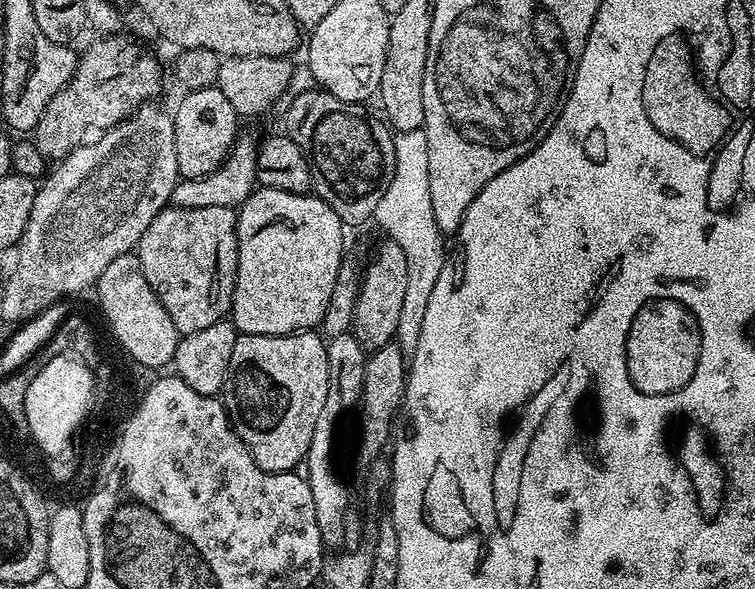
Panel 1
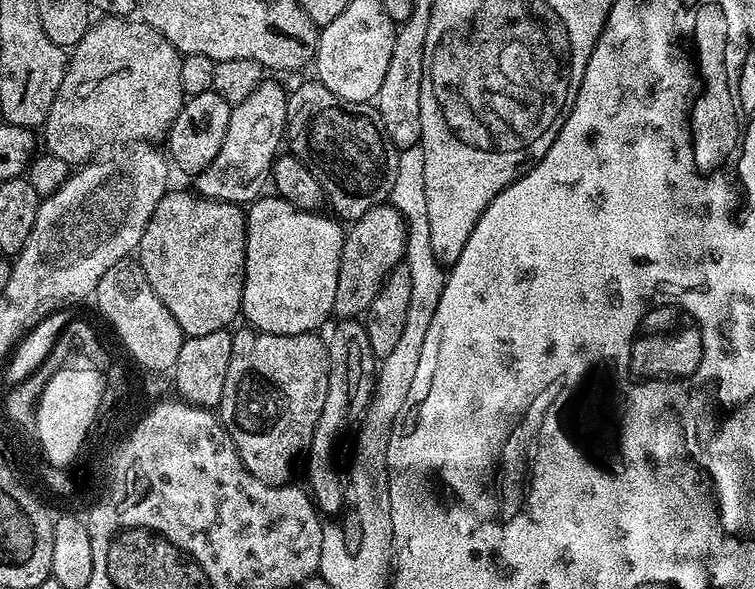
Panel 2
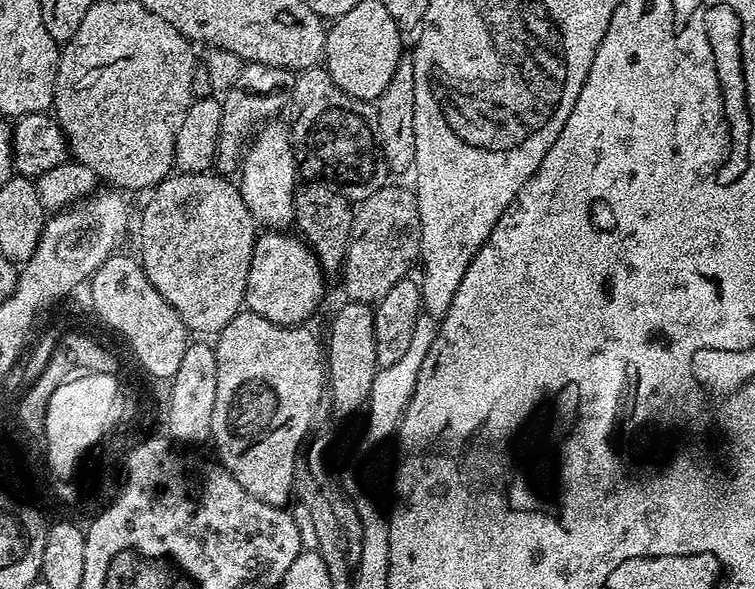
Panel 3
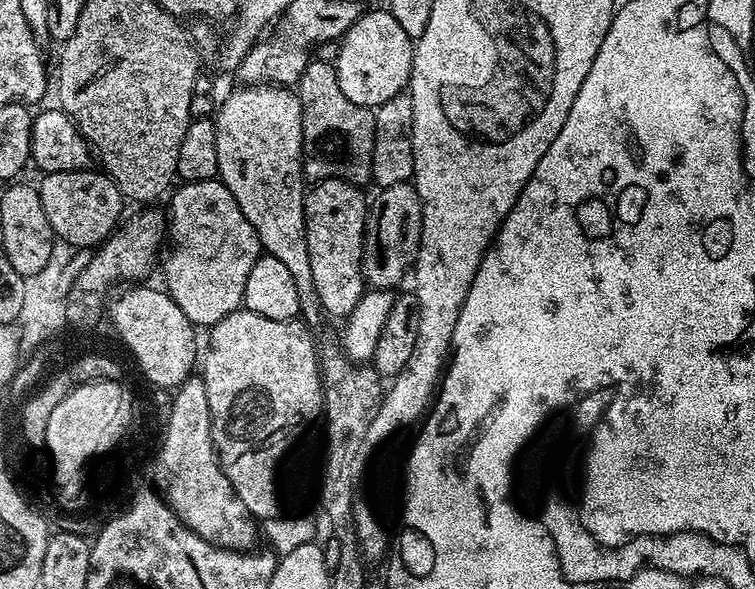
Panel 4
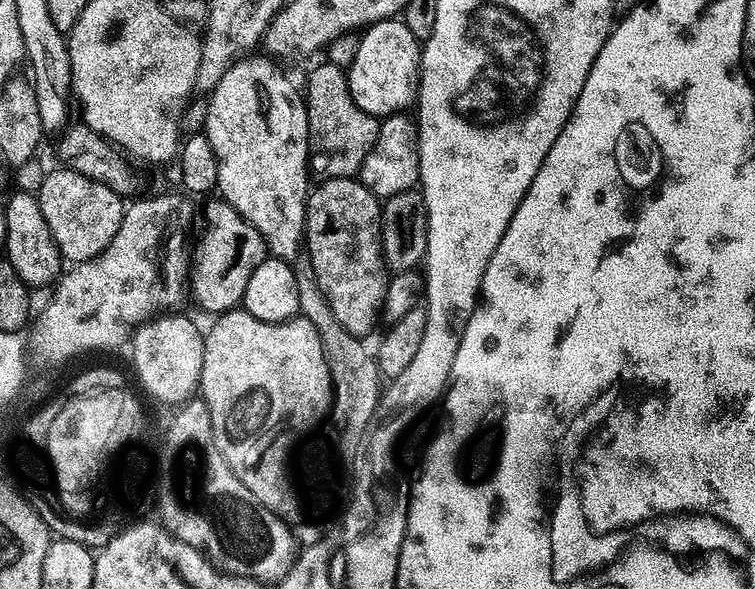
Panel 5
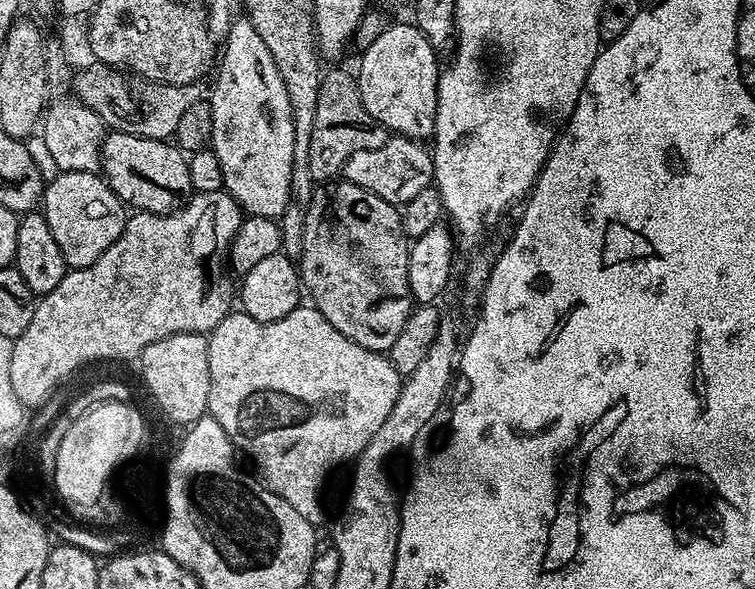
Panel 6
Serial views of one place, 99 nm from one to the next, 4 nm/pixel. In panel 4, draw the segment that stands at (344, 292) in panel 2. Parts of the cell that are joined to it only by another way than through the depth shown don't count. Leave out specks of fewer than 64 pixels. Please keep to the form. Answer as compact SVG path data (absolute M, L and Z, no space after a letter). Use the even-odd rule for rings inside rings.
M410 182L383 188L378 194L366 214L362 266L365 283L369 287L390 290L415 265L420 251L424 209L415 185Z

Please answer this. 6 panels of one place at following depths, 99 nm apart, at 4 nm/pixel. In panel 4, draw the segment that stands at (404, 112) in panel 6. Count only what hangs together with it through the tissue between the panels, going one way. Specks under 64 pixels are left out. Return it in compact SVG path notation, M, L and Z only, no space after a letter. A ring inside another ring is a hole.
M365 11L339 41L335 54L334 67L342 94L346 94L350 102L373 110L390 98L401 95L412 77L413 47L413 40L408 37L406 30L402 30L402 26L398 26L391 12Z

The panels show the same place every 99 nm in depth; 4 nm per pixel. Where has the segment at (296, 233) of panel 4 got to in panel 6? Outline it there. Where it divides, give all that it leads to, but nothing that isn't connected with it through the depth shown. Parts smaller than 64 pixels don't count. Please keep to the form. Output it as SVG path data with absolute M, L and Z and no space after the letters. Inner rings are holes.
M238 16L224 37L224 52L218 60L216 82L210 90L212 137L210 146L222 170L225 191L229 192L241 209L251 216L279 219L289 202L290 174L293 172L294 124L293 110L278 66L253 28L252 20Z

